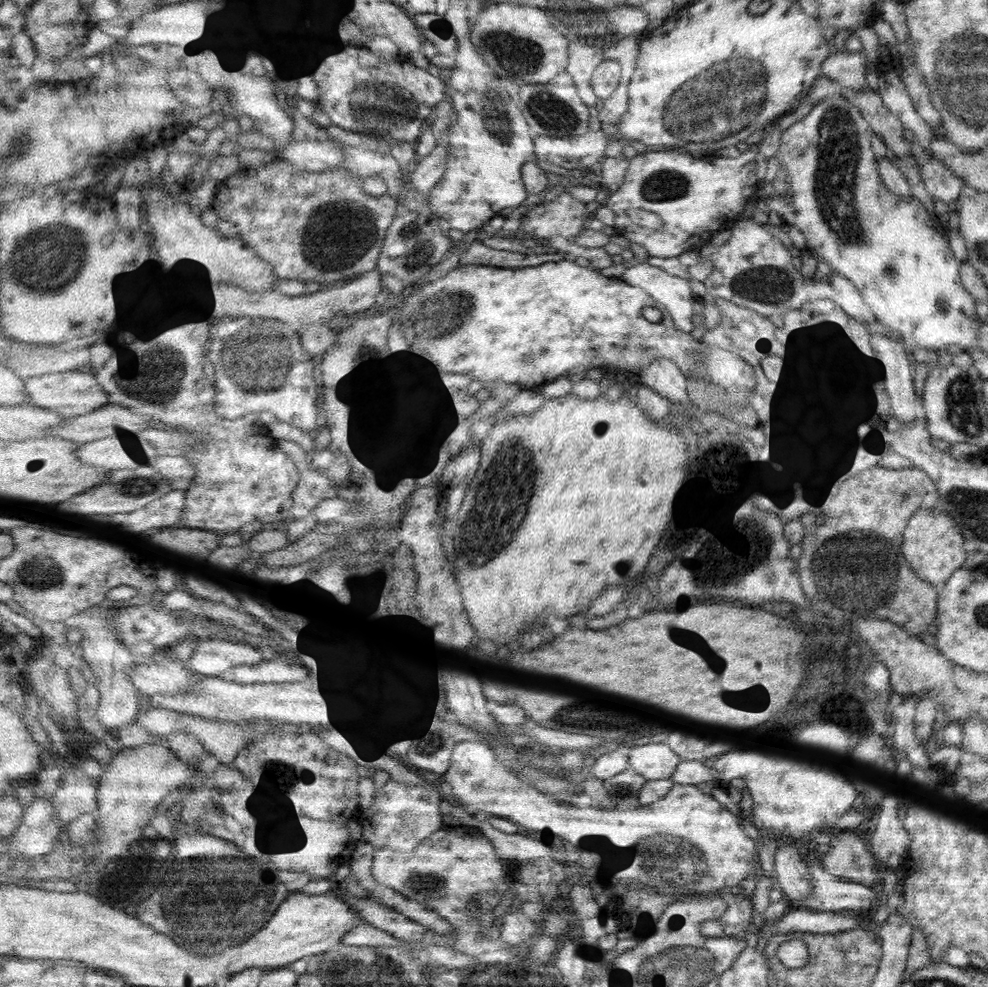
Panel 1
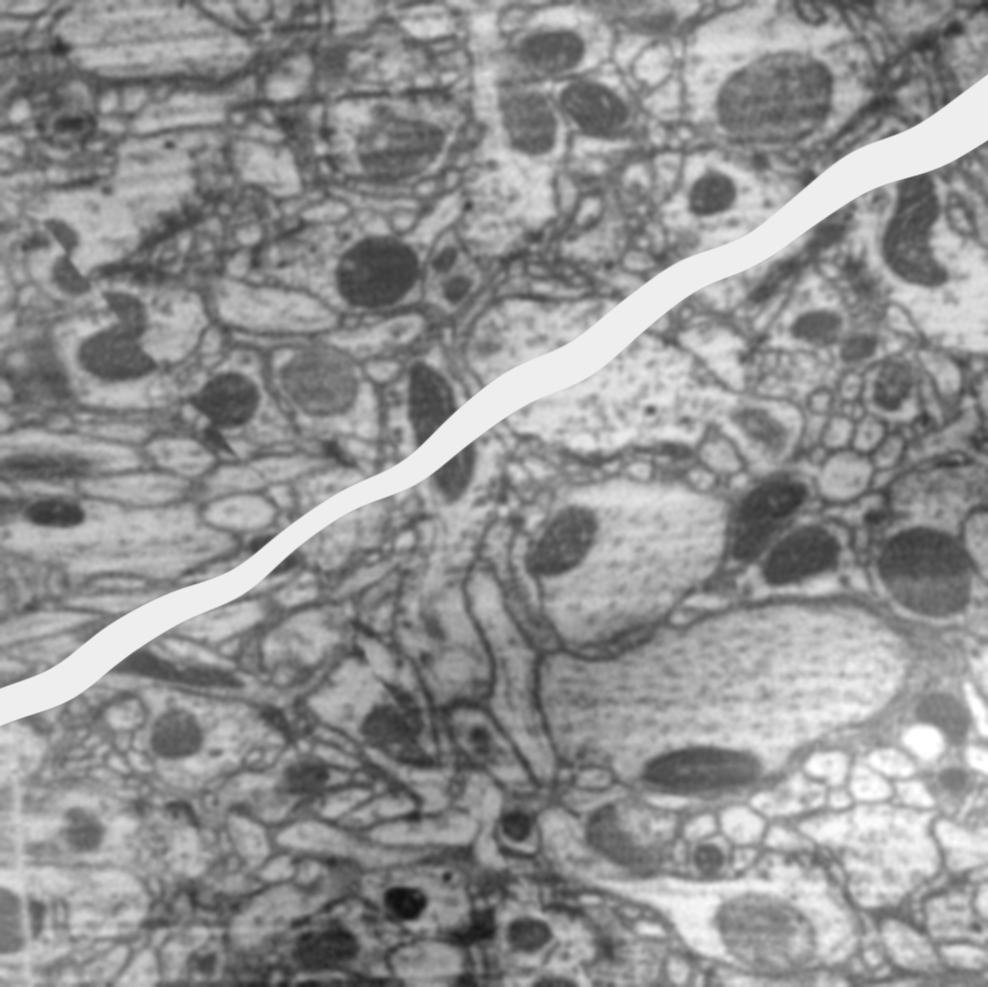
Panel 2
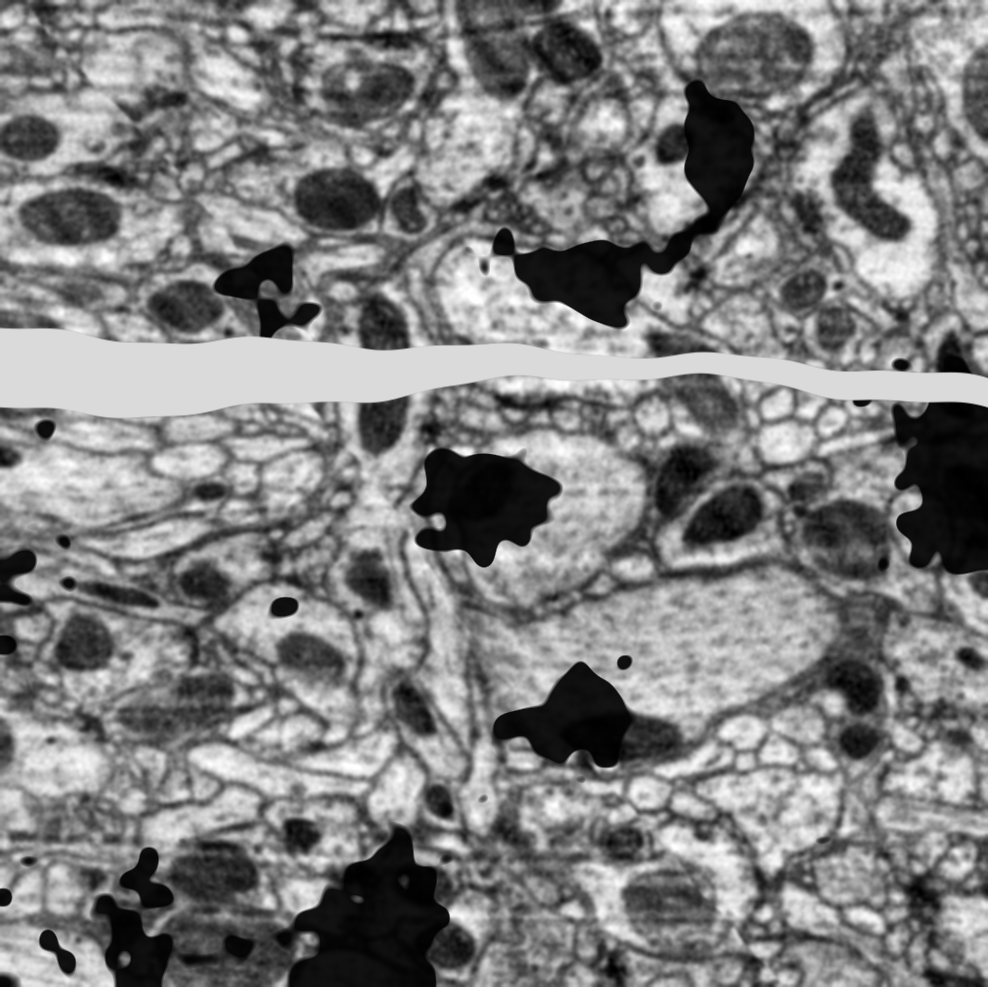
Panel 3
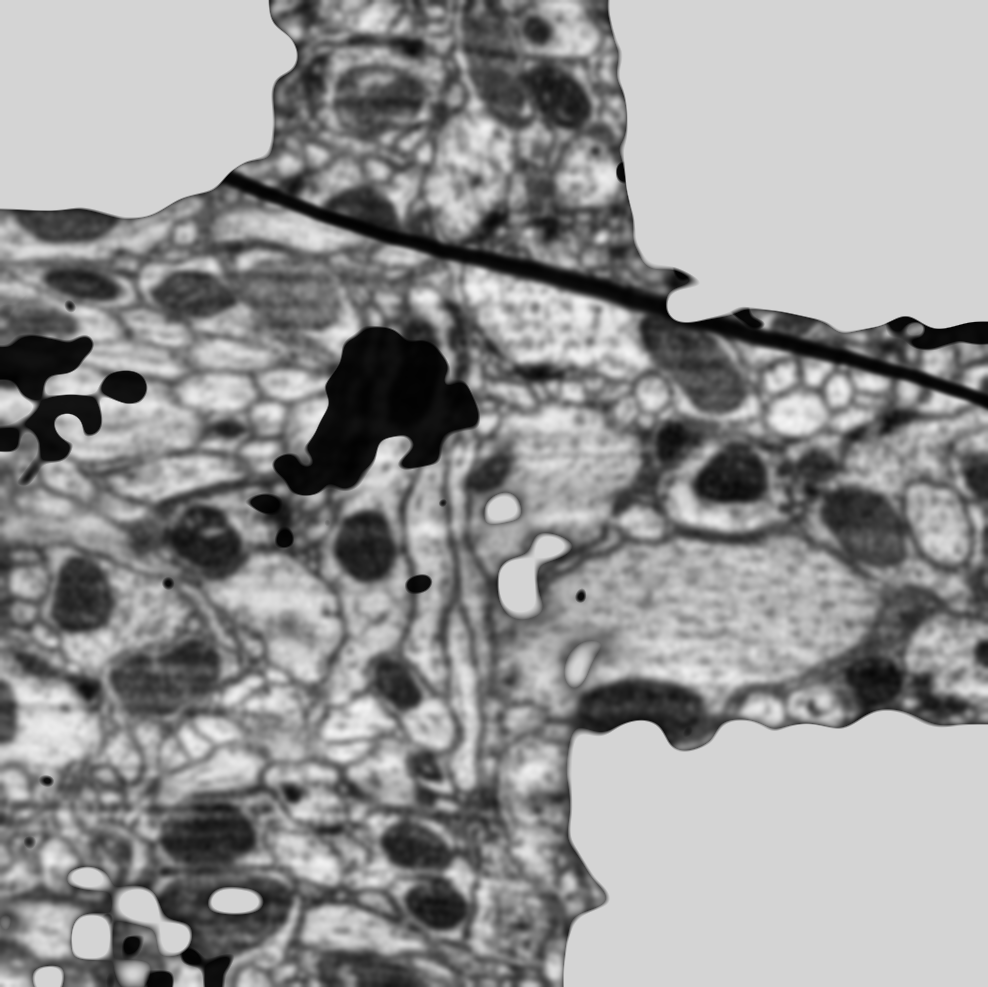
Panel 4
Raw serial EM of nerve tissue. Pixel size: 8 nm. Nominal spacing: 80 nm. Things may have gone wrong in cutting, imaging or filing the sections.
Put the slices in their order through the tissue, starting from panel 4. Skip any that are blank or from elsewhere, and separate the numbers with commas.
4, 3, 2, 1

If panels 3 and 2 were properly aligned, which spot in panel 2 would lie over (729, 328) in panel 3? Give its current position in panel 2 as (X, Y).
(789, 386)

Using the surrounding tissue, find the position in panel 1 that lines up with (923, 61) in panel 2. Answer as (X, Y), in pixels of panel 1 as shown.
(866, 30)

